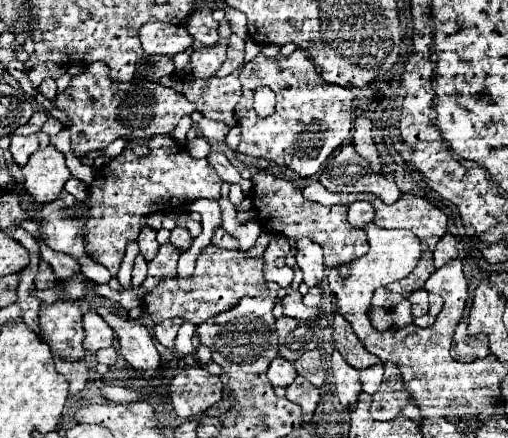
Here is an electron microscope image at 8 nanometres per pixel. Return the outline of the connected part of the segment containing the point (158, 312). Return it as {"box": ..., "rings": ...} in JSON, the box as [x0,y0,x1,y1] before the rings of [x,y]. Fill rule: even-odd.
{"box":[144,245,266,325],"rings":[[[208,245],[198,261],[192,279],[164,279],[160,281],[144,299],[146,313],[152,317],[154,323],[162,323],[166,319],[188,319],[194,325],[206,321],[212,315],[218,315],[226,311],[228,307],[234,307],[244,295],[258,295],[262,289],[266,289],[266,279],[262,277],[262,259],[246,259],[242,251],[228,251],[220,249],[216,245]]]}

